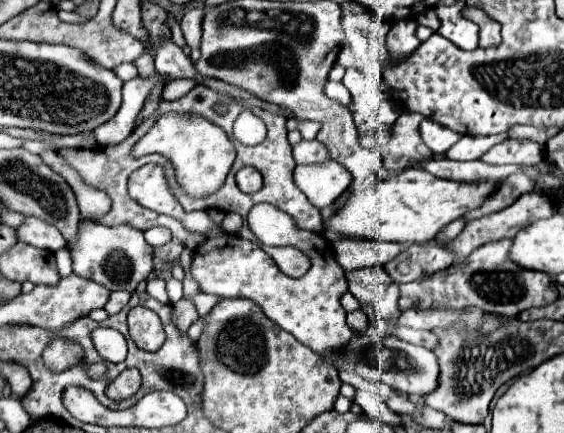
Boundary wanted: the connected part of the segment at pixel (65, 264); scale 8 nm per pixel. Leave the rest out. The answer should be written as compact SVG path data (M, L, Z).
M67 249L57 251L55 259L57 259L57 267L59 267L61 277L67 277L71 273L71 255L69 255L69 251Z

